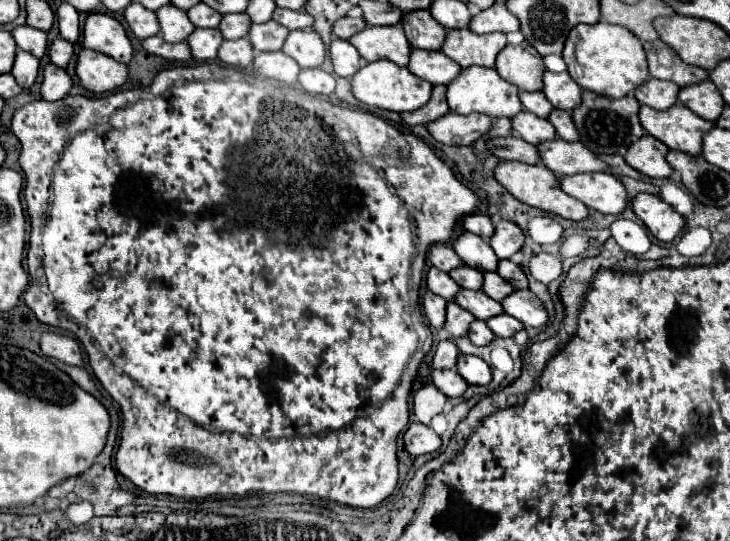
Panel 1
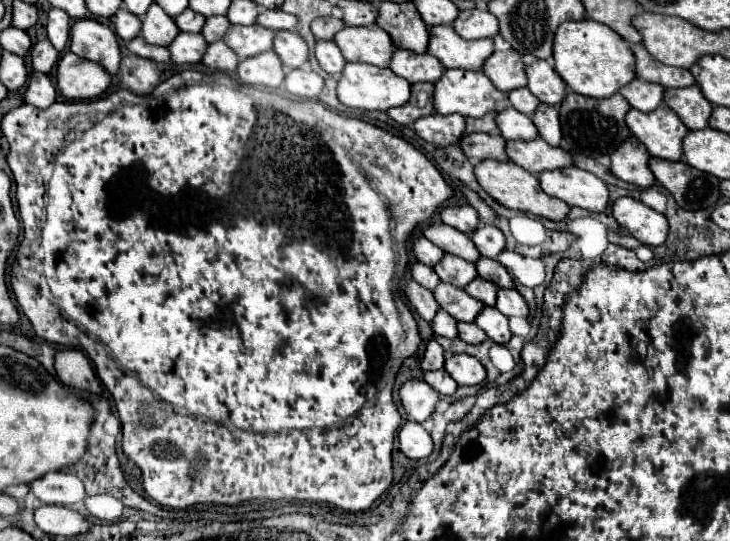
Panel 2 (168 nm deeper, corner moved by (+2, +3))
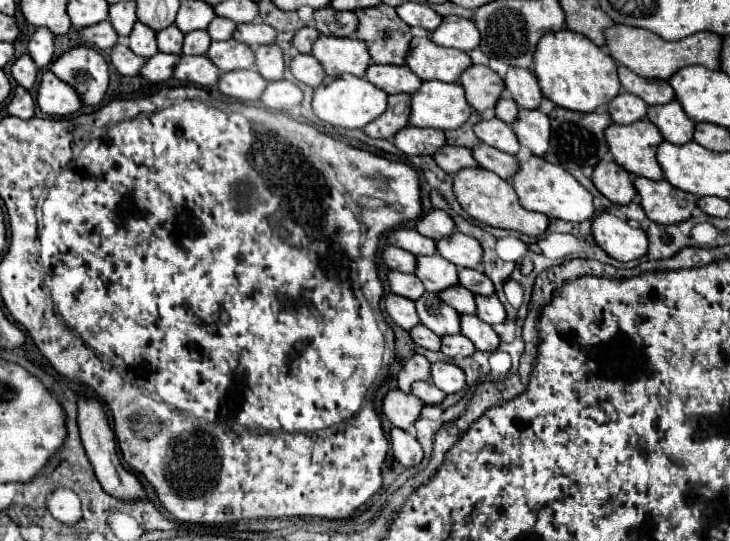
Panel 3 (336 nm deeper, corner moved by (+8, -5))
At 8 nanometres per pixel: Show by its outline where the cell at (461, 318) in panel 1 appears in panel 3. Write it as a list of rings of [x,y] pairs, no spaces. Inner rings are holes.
[[[422,323],[416,325],[410,331],[410,335],[412,335],[414,343],[420,345],[420,347],[424,347],[424,349],[430,349],[430,351],[438,351],[440,349],[440,337],[434,331],[430,331],[426,325],[422,325]]]

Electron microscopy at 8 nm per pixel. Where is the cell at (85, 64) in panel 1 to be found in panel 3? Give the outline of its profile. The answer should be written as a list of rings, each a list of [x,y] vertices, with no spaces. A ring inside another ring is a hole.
[[[50,69],[44,71],[38,89],[38,107],[46,115],[66,117],[80,111],[82,105],[84,103],[80,101],[80,95],[76,95],[70,85],[64,85],[64,81],[60,81]]]

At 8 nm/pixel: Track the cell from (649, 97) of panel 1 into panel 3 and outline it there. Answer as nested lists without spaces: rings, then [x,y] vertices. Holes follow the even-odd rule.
[[[624,91],[608,103],[608,113],[610,113],[612,121],[620,123],[620,125],[644,119],[646,111],[648,111],[648,105],[644,105],[644,101],[640,101],[640,97],[632,97],[630,93],[624,93]]]

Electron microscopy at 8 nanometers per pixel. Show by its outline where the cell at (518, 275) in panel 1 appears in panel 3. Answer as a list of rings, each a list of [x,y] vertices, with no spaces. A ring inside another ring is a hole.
[[[460,269],[458,277],[460,277],[460,285],[470,289],[474,295],[496,295],[496,289],[490,277],[476,269]]]

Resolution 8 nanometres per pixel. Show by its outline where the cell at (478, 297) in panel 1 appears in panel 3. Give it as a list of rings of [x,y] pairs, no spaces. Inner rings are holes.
[[[424,293],[416,301],[416,309],[420,315],[420,323],[440,333],[440,337],[444,337],[446,333],[460,333],[460,315],[450,309],[450,305],[444,305],[438,295]]]

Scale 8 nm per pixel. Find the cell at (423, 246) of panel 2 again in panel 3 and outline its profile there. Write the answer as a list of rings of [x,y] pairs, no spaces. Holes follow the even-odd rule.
[[[388,245],[382,253],[382,259],[394,271],[402,271],[402,273],[414,273],[416,271],[416,255],[408,253],[400,247]]]

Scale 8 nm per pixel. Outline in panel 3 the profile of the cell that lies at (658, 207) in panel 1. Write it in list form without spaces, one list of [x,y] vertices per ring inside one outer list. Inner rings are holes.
[[[608,211],[592,219],[592,235],[596,243],[618,261],[640,259],[648,253],[646,231]]]

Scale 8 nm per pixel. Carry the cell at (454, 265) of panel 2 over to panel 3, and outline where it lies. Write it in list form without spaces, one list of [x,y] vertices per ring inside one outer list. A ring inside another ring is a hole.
[[[440,255],[418,257],[416,275],[424,283],[426,291],[440,293],[442,289],[458,285],[460,281],[456,281],[456,273],[458,273],[458,267],[452,265],[450,261],[444,261],[444,257]]]

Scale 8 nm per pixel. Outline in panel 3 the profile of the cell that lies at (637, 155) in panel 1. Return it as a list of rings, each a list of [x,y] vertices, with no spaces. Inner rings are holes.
[[[600,161],[600,165],[594,167],[592,181],[596,189],[612,203],[626,205],[636,199],[632,175],[626,169],[620,169],[620,165],[616,165],[614,161]]]

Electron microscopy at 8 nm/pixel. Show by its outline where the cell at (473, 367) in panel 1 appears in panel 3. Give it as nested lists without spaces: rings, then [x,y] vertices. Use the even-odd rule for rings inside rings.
[[[434,363],[432,379],[436,387],[442,389],[444,393],[460,393],[466,387],[464,371],[454,363]]]

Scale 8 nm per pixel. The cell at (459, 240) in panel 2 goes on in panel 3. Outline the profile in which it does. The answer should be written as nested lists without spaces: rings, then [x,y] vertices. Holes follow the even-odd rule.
[[[398,229],[390,233],[388,243],[402,247],[414,255],[436,255],[436,241],[420,235],[416,229]]]

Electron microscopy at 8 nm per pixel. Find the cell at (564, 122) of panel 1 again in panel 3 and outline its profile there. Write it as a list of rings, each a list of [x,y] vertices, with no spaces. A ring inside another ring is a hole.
[[[520,109],[518,119],[512,123],[514,133],[518,135],[520,145],[528,147],[534,155],[544,157],[550,141],[550,121],[544,113],[536,111],[524,111]]]

